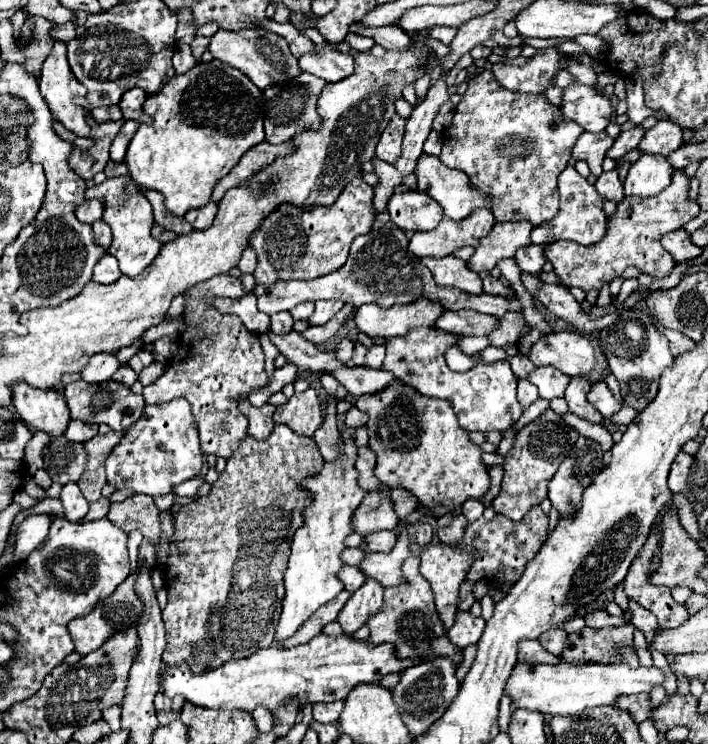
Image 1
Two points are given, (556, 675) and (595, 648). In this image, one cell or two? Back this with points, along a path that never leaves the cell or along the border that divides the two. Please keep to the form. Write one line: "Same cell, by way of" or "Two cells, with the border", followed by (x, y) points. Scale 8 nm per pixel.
Two cells, with the border (560, 661), (571, 664), (575, 663), (576, 665), (584, 663), (604, 665), (623, 663), (631, 668), (638, 668), (639, 665)

